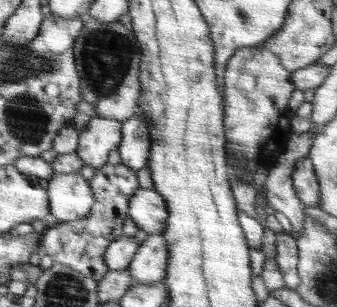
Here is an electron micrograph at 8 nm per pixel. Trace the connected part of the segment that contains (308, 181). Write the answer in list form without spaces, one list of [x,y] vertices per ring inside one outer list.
[[[308,156],[296,161],[296,169],[292,173],[292,186],[298,194],[298,198],[302,200],[304,205],[308,207],[316,207],[320,203],[320,186],[318,186],[318,178],[314,174],[314,166]]]

